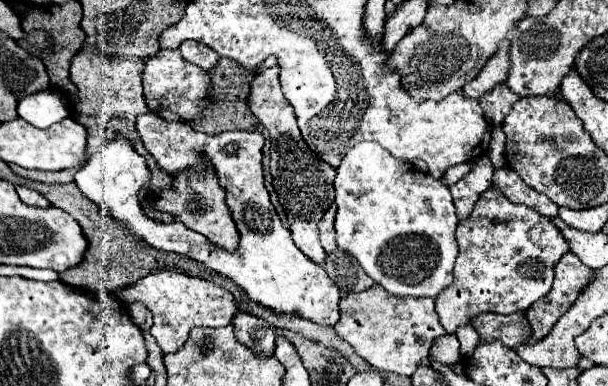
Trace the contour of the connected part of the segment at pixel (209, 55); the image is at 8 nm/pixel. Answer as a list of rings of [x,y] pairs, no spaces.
[[[192,40],[182,42],[182,44],[180,44],[180,52],[182,52],[182,56],[184,56],[188,62],[200,66],[202,70],[210,70],[210,68],[216,64],[216,60],[218,60],[218,54],[216,54],[212,48],[204,46],[204,44],[200,44],[200,42],[192,42]]]

